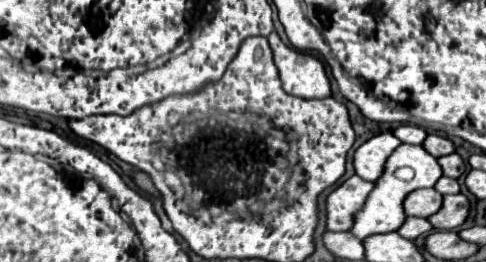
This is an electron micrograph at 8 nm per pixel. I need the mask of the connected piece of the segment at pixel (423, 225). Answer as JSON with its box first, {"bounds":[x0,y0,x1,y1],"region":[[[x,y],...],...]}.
{"bounds":[400,217,434,241],"region":[[[408,217],[408,221],[404,223],[404,229],[400,229],[400,235],[414,241],[420,235],[428,235],[434,227],[430,225],[428,219],[420,219],[420,217]]]}

